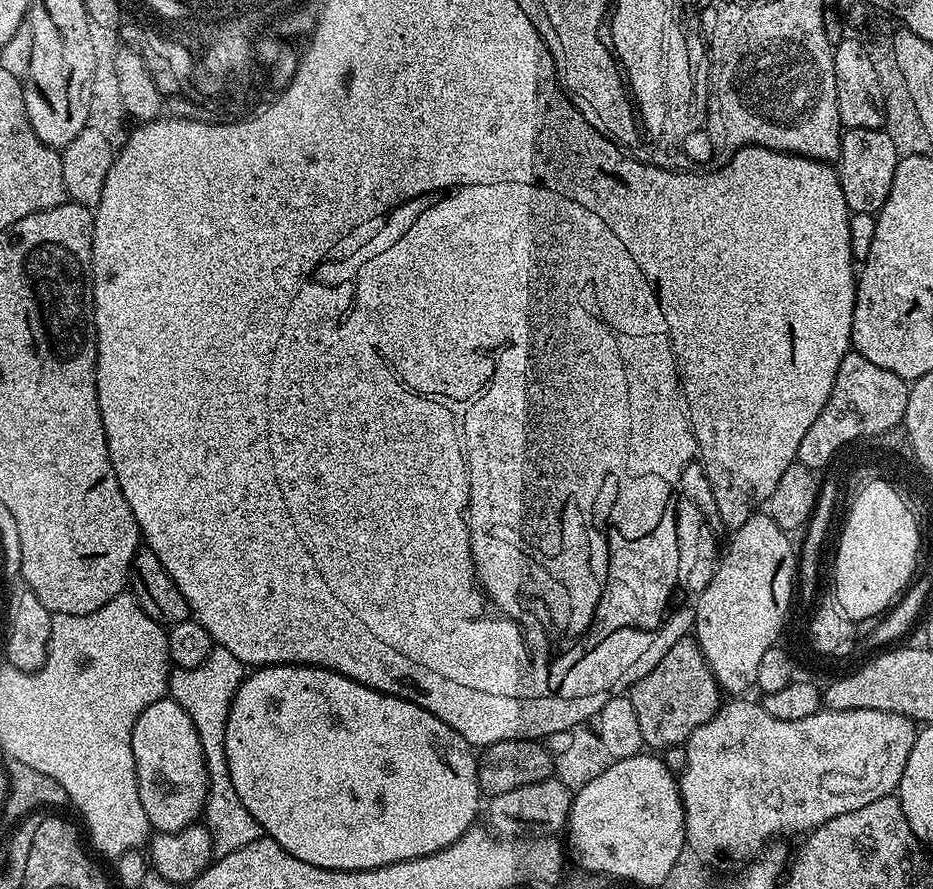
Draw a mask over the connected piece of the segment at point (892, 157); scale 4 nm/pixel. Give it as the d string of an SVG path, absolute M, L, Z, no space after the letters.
M850 128L841 135L838 171L849 213L875 214L880 211L890 194L890 182L894 182L894 170L900 157L884 128Z

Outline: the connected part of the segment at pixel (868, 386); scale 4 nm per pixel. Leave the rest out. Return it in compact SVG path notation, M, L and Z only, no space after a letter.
M849 350L838 366L838 374L834 378L830 398L826 398L826 406L822 406L822 414L814 418L814 423L810 425L810 430L806 430L798 446L796 459L799 464L813 470L828 468L832 464L831 455L837 445L853 436L877 432L898 419L904 419L909 387L909 381L898 378L898 374L890 374L890 370L874 366L870 358L862 358L860 352Z

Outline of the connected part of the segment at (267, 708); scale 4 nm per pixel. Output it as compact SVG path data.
M272 662L257 668L260 668L257 672L249 671L245 675L232 699L230 714L226 718L226 766L238 798L242 798L242 805L250 810L267 839L278 842L278 846L294 854L294 858L319 868L333 868L335 872L365 872L368 868L381 868L434 854L462 838L462 834L477 823L476 811L482 808L476 773L477 753L473 745L450 730L446 722L434 718L430 710L422 710L422 706L414 706L414 702L362 686L362 682L354 682L351 676L343 676L333 669L315 668L311 662Z

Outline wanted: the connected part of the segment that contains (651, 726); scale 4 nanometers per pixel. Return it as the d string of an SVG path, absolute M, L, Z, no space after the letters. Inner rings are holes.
M685 638L674 642L674 646L670 650L666 650L666 654L661 660L656 660L653 665L653 668L649 667L645 671L641 680L637 680L631 685L633 688L630 689L630 695L634 714L638 714L638 726L642 729L645 745L652 750L665 750L676 744L683 745L690 738L690 734L694 734L694 730L698 730L698 726L702 726L706 722L710 722L710 718L714 718L714 714L719 712L722 707L722 699L720 700L722 689L714 678L700 645L696 643L695 639Z

